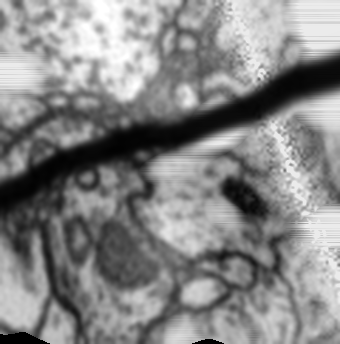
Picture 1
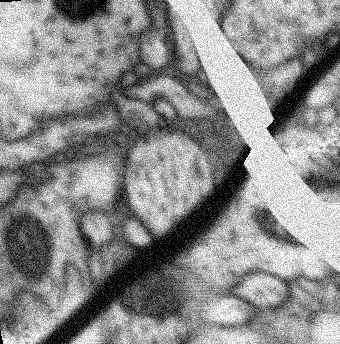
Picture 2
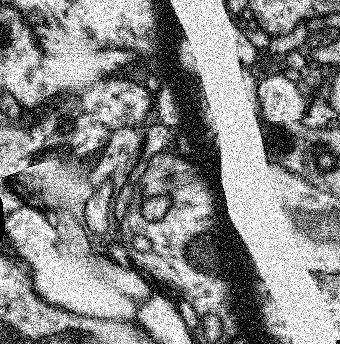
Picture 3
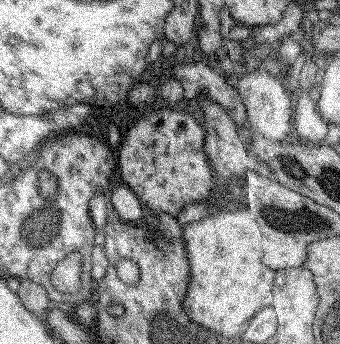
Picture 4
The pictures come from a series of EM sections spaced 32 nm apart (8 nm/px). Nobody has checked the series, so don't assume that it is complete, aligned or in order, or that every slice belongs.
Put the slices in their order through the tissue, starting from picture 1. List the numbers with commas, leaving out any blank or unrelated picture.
1, 4, 3, 2

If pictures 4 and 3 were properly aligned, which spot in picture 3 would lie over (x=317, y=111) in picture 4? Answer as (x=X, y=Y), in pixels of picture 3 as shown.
(x=330, y=103)

